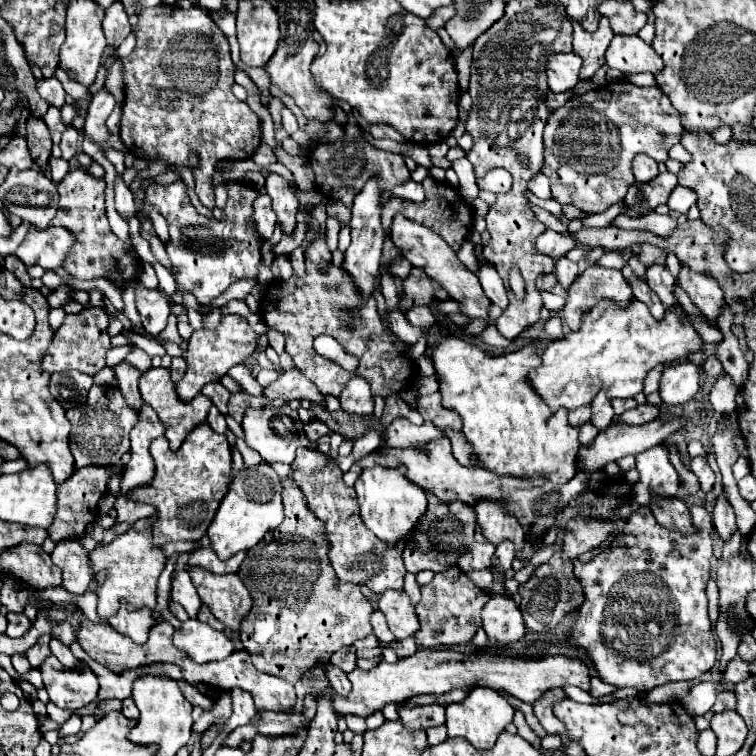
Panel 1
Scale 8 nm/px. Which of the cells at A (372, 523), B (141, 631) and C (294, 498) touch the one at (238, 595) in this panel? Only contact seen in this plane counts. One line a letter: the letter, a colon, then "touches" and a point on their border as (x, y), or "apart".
A: apart
B: apart
C: touches (250, 597)

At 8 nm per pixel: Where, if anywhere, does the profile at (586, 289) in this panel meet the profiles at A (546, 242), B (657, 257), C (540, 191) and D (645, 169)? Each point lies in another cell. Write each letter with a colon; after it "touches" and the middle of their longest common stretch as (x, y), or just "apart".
A: apart
B: apart
C: apart
D: apart

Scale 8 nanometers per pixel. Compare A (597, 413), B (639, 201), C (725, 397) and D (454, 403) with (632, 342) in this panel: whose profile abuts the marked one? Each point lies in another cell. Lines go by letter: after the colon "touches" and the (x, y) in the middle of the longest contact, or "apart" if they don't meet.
A: touches (598, 392)
B: apart
C: apart
D: touches (537, 393)

